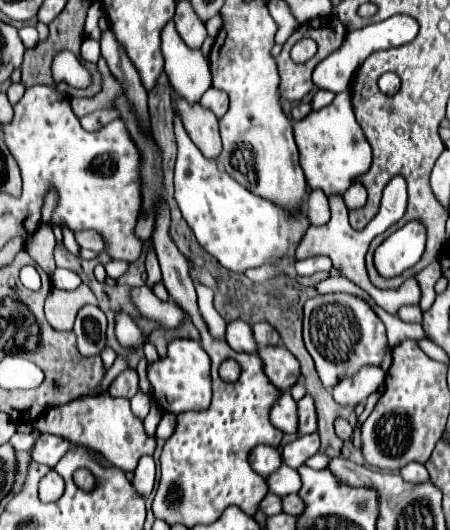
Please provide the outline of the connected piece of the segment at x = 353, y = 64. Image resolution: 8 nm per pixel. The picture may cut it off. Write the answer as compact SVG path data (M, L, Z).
M391 16L383 22L377 22L377 24L369 24L365 28L359 28L359 30L353 30L353 32L347 32L341 48L337 48L333 54L329 54L315 70L313 70L313 82L317 88L321 90L329 90L329 92L345 92L349 90L351 82L353 82L353 76L355 72L359 70L359 66L367 60L367 56L371 56L373 52L379 52L379 50L387 50L387 48L395 48L395 46L401 46L405 42L411 42L415 36L417 36L417 22L409 16Z

